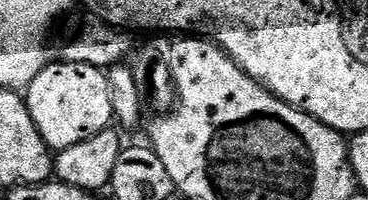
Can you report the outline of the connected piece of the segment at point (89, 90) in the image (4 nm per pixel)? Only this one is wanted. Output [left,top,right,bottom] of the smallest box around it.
[25,60,115,151]

